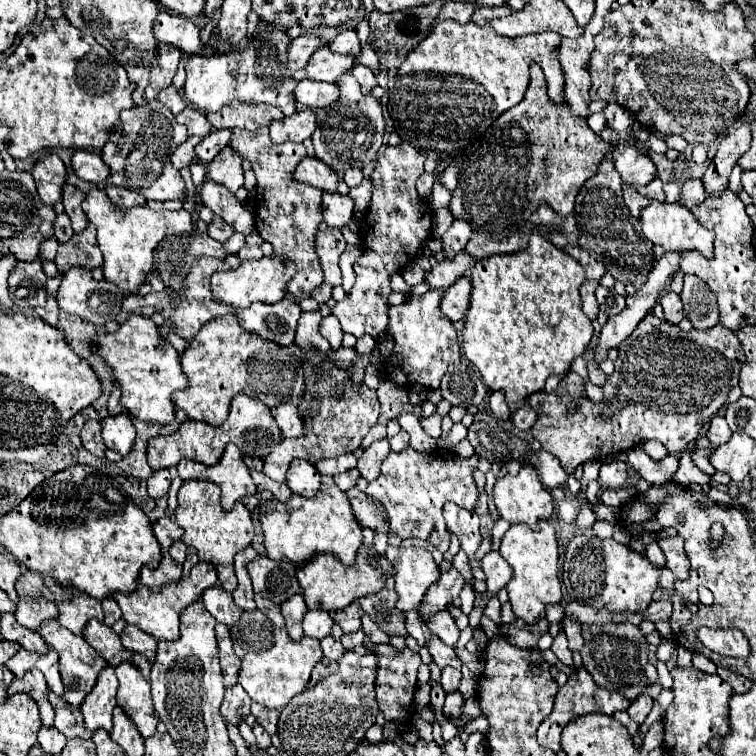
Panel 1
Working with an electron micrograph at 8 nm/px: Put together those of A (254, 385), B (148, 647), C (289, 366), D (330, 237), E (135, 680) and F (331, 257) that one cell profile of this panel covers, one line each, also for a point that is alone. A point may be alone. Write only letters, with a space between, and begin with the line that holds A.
A C
B
D F
E

